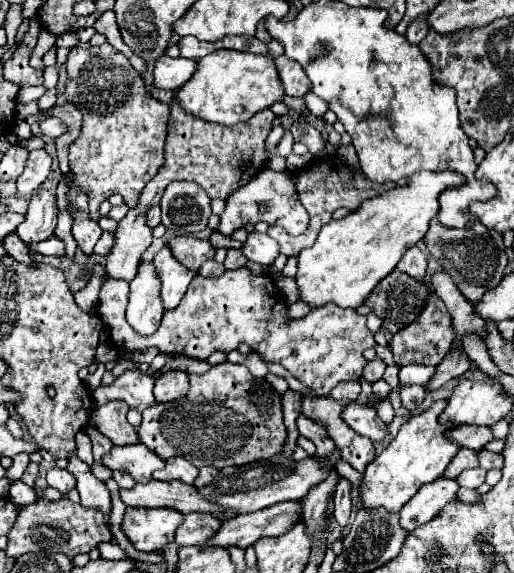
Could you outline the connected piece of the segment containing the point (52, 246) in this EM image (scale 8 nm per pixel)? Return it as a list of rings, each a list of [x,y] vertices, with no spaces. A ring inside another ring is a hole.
[[[53,235],[48,240],[44,240],[38,244],[31,244],[29,250],[42,255],[63,256],[65,255],[65,244],[56,235]]]

